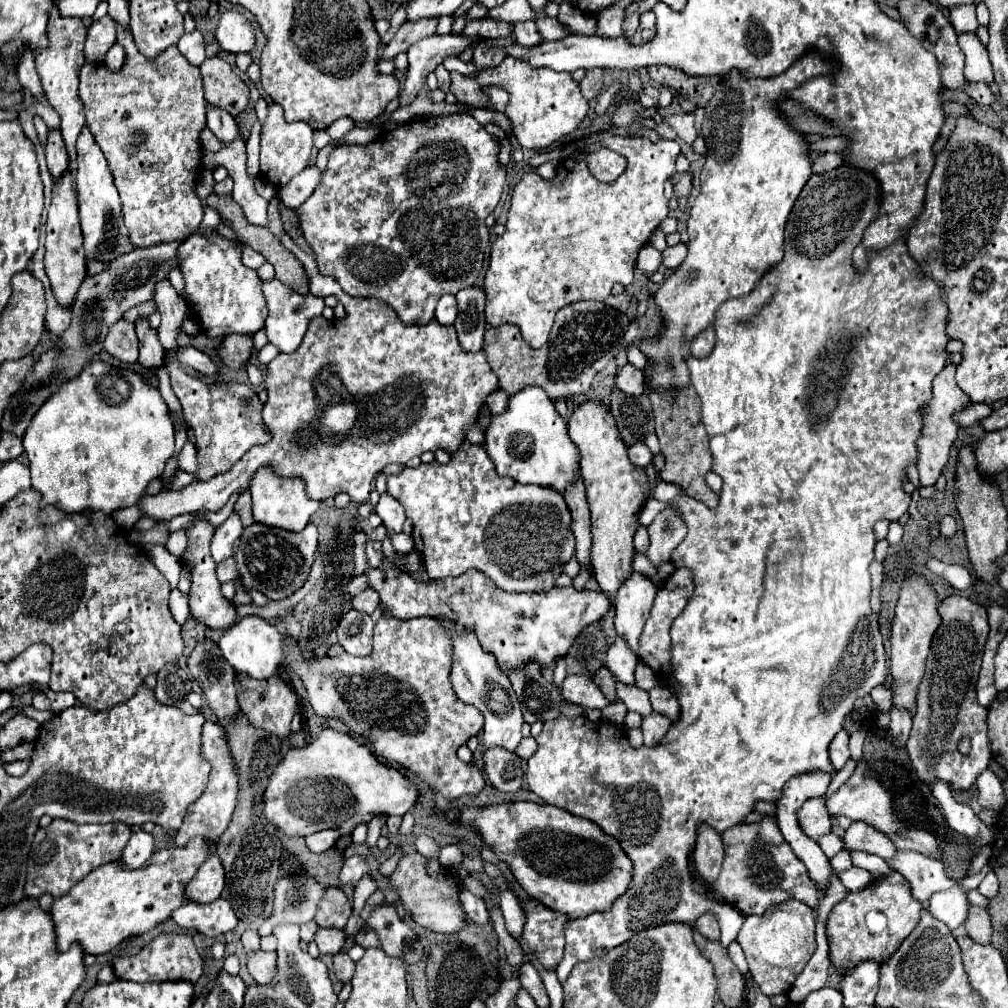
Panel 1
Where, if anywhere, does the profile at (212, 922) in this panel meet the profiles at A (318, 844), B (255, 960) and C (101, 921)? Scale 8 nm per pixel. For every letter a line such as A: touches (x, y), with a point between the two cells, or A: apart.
A: apart
B: apart
C: touches (178, 907)

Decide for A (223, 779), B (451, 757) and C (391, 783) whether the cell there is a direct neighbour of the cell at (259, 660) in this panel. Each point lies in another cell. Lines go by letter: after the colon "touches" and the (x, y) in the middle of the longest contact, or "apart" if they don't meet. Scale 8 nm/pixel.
A: apart
B: touches (281, 647)
C: apart

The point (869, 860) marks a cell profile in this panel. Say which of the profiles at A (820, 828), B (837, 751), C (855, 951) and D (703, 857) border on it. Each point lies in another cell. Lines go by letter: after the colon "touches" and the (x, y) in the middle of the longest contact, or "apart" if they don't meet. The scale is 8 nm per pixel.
A: apart
B: apart
C: touches (884, 876)
D: apart

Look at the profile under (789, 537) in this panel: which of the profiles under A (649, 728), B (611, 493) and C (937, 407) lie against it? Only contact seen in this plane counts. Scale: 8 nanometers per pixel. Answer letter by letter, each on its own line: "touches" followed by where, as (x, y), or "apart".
A: touches (650, 747)
B: touches (639, 511)
C: touches (923, 413)

